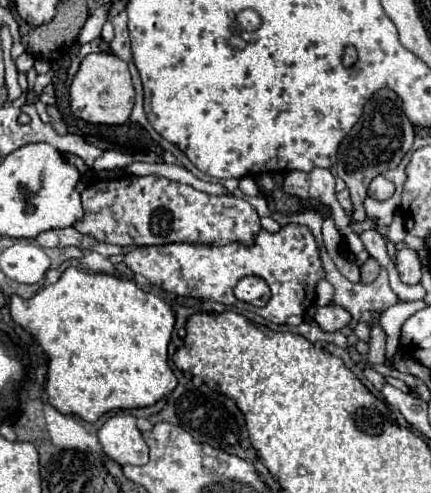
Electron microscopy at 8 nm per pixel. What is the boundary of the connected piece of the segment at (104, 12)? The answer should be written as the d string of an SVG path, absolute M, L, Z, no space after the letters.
M110 2L99 6L91 13L78 36L79 45L84 45L101 35L104 21L109 18L109 9Z

